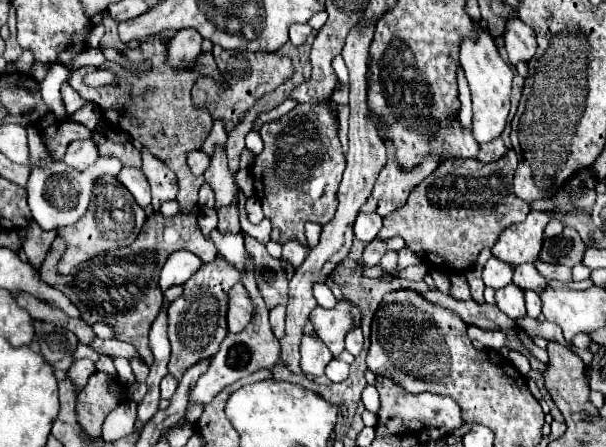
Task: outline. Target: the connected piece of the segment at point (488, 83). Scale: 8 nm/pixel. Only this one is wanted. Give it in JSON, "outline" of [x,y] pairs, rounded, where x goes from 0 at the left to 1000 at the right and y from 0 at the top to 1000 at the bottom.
{"outline":[[[784,51],[784,60],[790,69],[790,87],[787,92],[767,87],[767,96],[761,101],[761,150],[767,159],[767,172],[771,172],[771,186],[774,186],[774,199],[777,199],[777,226],[781,226],[777,302],[787,320],[804,320],[804,315],[820,311],[833,289],[833,271],[837,271],[837,257],[840,257],[847,159],[827,132],[827,123],[820,114],[820,105],[814,101],[814,87],[807,83],[807,74],[800,74],[790,51]]]}

